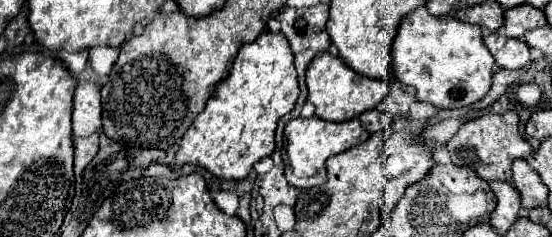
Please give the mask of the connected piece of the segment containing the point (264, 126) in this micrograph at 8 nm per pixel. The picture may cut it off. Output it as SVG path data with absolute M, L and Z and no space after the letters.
M264 32L258 40L244 44L240 48L228 76L218 84L216 92L206 102L206 108L198 114L194 124L184 134L182 146L176 152L176 162L202 166L212 176L222 178L222 180L244 180L258 160L262 160L264 156L272 156L276 148L274 144L276 124L284 114L288 114L294 108L298 92L300 90L298 90L298 80L296 80L294 54L286 36L282 32L278 34Z

